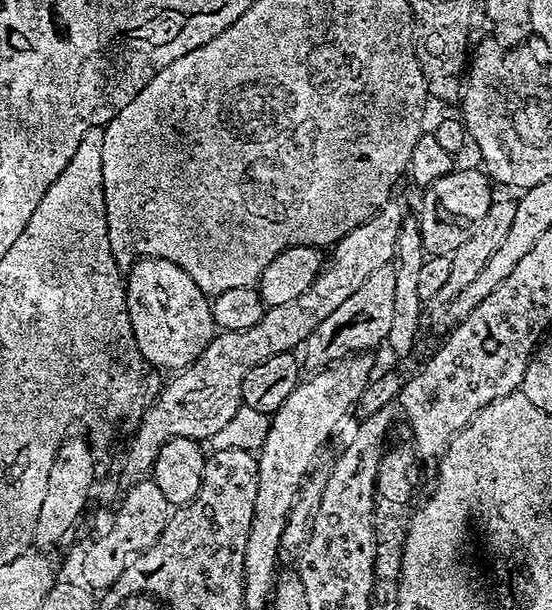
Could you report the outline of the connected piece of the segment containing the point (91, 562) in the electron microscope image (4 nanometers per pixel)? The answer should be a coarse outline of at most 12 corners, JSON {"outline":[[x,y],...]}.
{"outline":[[155,480],[131,485],[112,529],[84,552],[82,580],[107,590],[156,543],[170,505]]}

